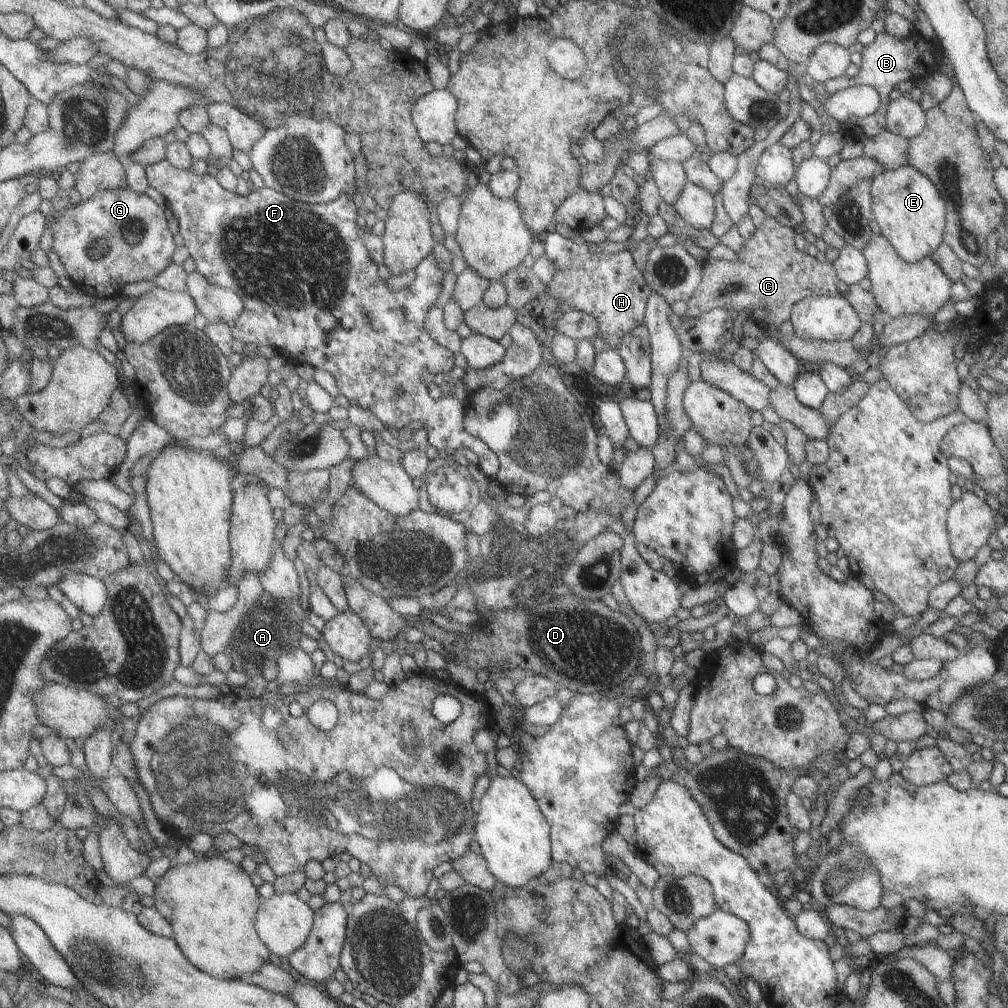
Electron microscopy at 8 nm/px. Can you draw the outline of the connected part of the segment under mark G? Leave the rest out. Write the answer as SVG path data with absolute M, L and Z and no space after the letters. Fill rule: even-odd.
M132 188L110 189L99 192L89 201L69 206L59 220L52 221L53 248L61 254L62 262L74 280L77 289L93 297L111 298L122 294L124 286L140 280L154 280L161 272L174 264L178 250L176 236L170 230L166 210L148 194Z

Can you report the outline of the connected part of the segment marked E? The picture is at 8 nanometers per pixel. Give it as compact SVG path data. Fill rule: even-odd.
M910 164L897 169L882 170L874 176L871 182L871 209L873 220L876 220L880 226L882 235L886 237L897 255L907 263L930 257L932 252L943 243L946 203L934 183Z

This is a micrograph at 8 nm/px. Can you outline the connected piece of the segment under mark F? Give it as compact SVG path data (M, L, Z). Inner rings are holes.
M167 159L147 166L147 173L151 186L166 197L168 207L179 218L180 234L185 239L185 244L191 253L190 256L196 259L198 271L206 276L206 278L209 278L214 286L234 289L238 294L243 296L246 310L236 322L230 325L236 339L246 343L250 342L256 343L257 345L273 346L276 352L288 358L293 364L299 365L306 362L306 364L309 363L316 369L327 370L337 379L340 392L345 395L351 403L373 410L377 414L379 421L384 422L388 427L393 426L394 428L401 429L408 426L410 422L414 422L414 420L420 420L432 433L431 442L439 450L447 450L448 452L460 449L464 450L472 457L489 480L494 478L494 475L496 475L501 468L500 457L485 441L472 436L470 431L465 427L465 420L467 412L469 411L469 400L467 398L458 400L453 396L443 398L438 393L434 383L436 382L436 376L442 378L444 373L450 373L450 370L454 370L457 365L455 352L440 344L440 342L430 334L427 327L428 315L432 308L436 306L438 299L444 292L444 281L447 275L447 270L441 268L441 262L438 261L436 255L430 255L429 258L417 268L416 280L414 280L409 287L399 292L392 292L392 290L388 288L386 279L380 276L380 266L378 266L378 263L370 256L369 248L365 243L365 232L358 226L360 208L358 208L358 204L356 204L356 200L354 200L351 194L346 193L340 198L333 200L332 203L322 204L308 204L302 201L292 200L288 194L274 190L272 187L264 187L263 189L255 188L252 194L242 194L240 192L232 192L225 186L222 186L217 175L213 176L209 173L198 175L191 168L176 168L176 166ZM326 311L333 312L340 321L340 325L331 332L330 336L329 332L318 320L318 316ZM348 314L356 320L354 328L350 331L344 330L341 325L341 318L346 318Z

